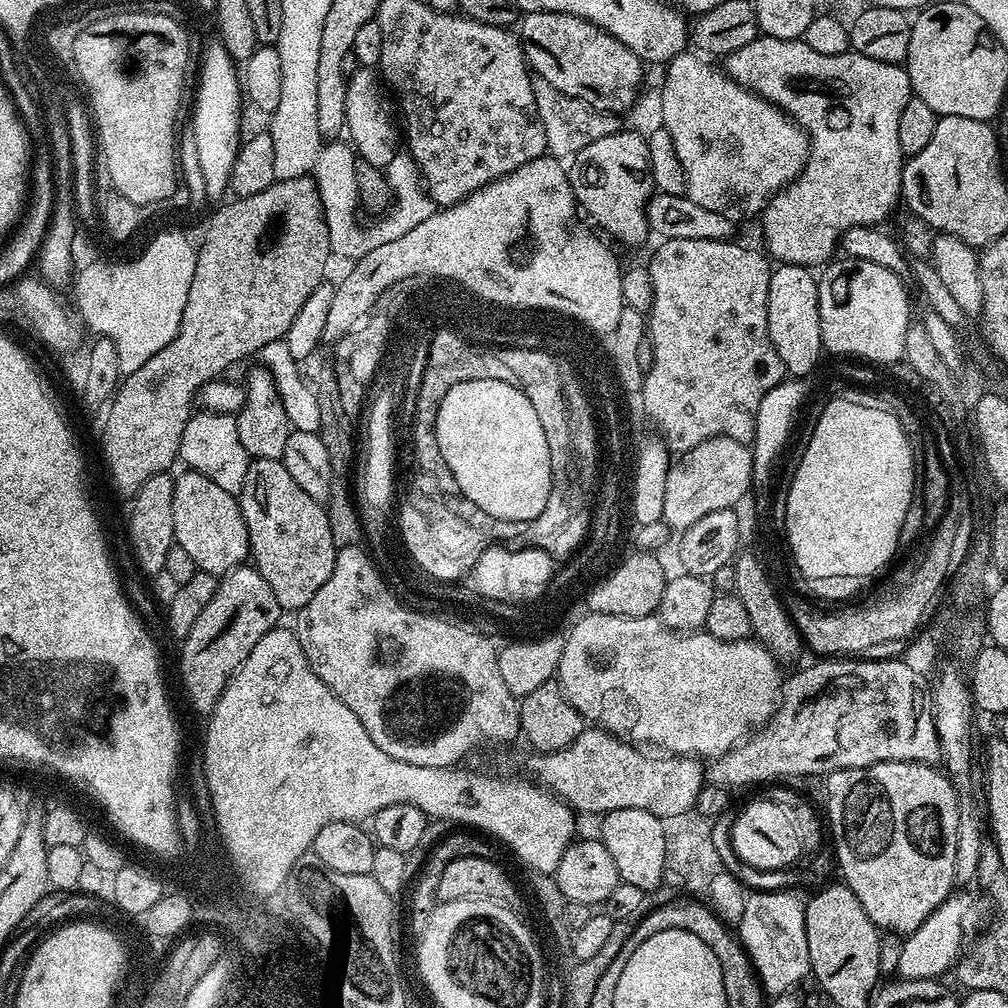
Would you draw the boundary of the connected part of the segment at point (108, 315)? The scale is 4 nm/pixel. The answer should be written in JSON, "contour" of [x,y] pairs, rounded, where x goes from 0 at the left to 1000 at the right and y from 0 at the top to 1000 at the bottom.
{"contour":[[[159,230],[147,242],[147,247],[136,258],[128,262],[92,259],[84,265],[85,278],[81,279],[75,292],[80,316],[97,333],[105,333],[116,344],[117,359],[120,357],[141,357],[143,349],[151,345],[157,351],[177,331],[181,319],[181,308],[185,308],[185,292],[192,276],[195,243],[189,242],[179,230]]]}

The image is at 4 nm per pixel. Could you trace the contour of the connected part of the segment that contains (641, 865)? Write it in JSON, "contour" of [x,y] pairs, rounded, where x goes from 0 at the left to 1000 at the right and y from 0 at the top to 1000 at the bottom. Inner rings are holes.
{"contour":[[[618,802],[598,807],[593,832],[605,843],[605,851],[609,851],[609,859],[613,859],[613,867],[618,876],[633,879],[641,887],[660,876],[659,865],[663,861],[661,851],[661,827],[659,814],[654,810],[645,808],[645,804],[629,804]]]}

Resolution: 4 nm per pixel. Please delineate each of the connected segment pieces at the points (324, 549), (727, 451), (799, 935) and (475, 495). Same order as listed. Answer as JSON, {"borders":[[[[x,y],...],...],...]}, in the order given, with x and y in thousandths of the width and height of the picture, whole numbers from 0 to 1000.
{"borders":[[[[247,455],[244,474],[240,486],[236,490],[240,514],[246,527],[246,541],[252,563],[260,573],[268,579],[272,590],[276,593],[279,604],[296,605],[315,589],[319,577],[327,573],[333,557],[333,544],[328,534],[327,519],[324,517],[322,501],[318,497],[308,494],[292,474],[288,474],[288,466],[278,456]]],[[[705,433],[678,449],[664,463],[660,478],[658,517],[667,526],[684,524],[692,514],[708,506],[733,501],[733,496],[748,480],[748,448],[745,443],[723,433]]],[[[778,883],[747,884],[741,890],[732,916],[732,932],[746,951],[755,977],[763,989],[779,987],[803,961],[798,897]]],[[[502,378],[458,379],[438,395],[433,416],[433,440],[438,443],[442,460],[454,476],[459,495],[465,501],[473,500],[490,514],[528,517],[538,510],[548,488],[546,446],[542,431],[534,417],[526,395],[520,386]]]]}

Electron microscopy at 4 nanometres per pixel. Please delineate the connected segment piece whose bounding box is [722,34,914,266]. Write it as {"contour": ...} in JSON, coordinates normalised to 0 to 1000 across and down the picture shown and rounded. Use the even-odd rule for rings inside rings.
{"contour":[[[757,34],[751,35],[750,39],[744,42],[744,46],[736,46],[732,50],[723,52],[717,59],[716,67],[721,72],[723,80],[734,83],[743,91],[749,91],[755,98],[770,104],[774,110],[782,112],[797,127],[798,133],[802,137],[802,158],[798,161],[798,168],[794,170],[793,175],[782,184],[780,188],[771,190],[758,203],[756,213],[753,215],[753,217],[755,216],[755,224],[762,229],[758,234],[759,244],[757,243],[761,253],[774,262],[820,263],[830,253],[828,250],[831,250],[831,239],[841,227],[876,223],[878,221],[876,218],[888,208],[889,201],[891,203],[894,201],[899,156],[895,153],[895,145],[891,145],[891,121],[895,117],[895,109],[899,109],[899,101],[904,99],[907,94],[900,66],[883,62],[871,62],[867,58],[859,58],[855,54],[844,50],[839,54],[827,54],[826,56],[812,54],[812,50],[804,50],[804,46],[800,46],[797,39],[777,40],[776,38],[764,38]]]}

